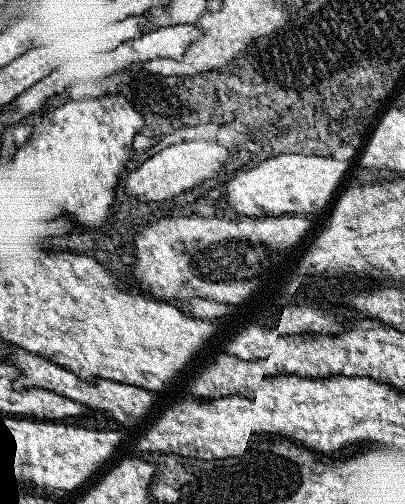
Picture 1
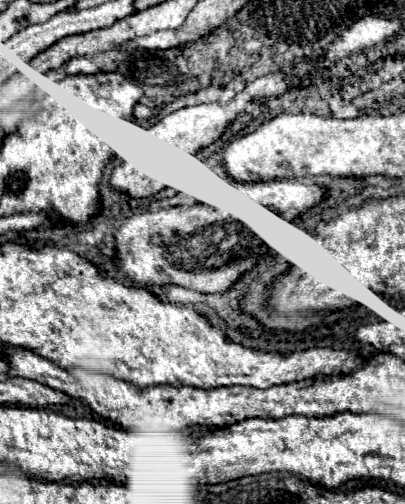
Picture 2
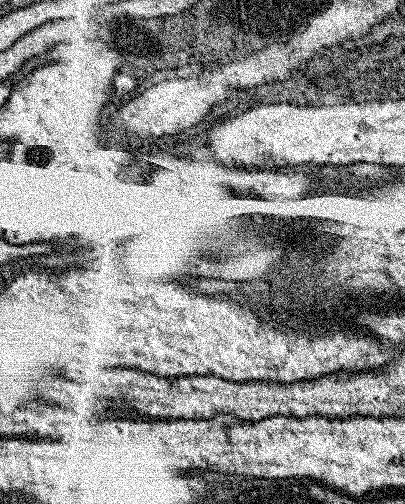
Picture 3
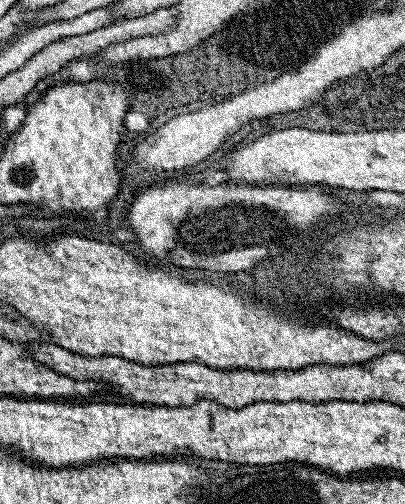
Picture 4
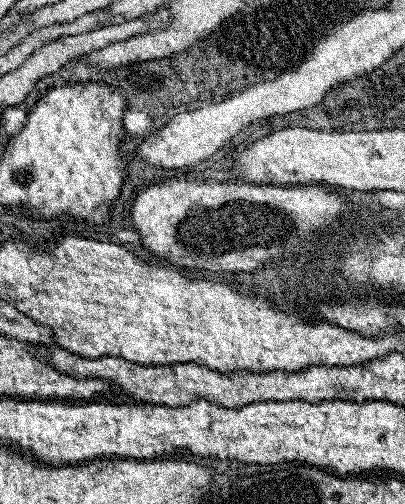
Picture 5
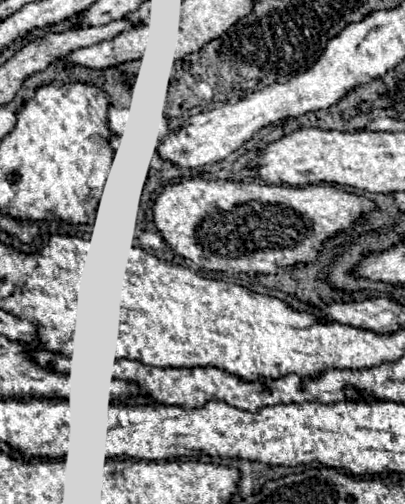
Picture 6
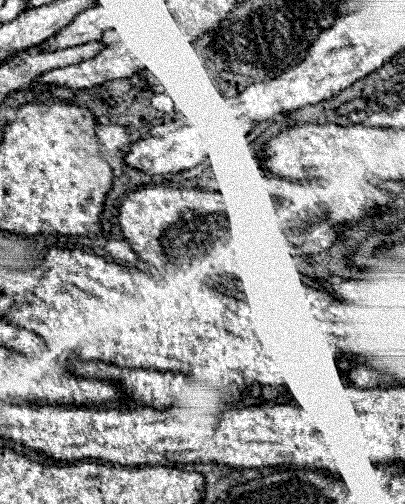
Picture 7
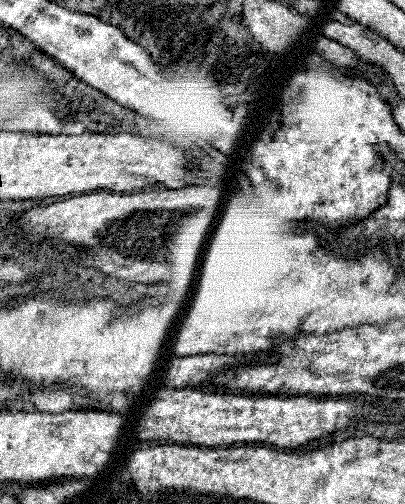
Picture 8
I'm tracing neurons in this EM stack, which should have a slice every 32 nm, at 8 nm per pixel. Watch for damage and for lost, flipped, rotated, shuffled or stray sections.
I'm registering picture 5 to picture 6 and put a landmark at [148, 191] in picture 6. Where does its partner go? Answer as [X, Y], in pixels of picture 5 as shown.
[130, 189]

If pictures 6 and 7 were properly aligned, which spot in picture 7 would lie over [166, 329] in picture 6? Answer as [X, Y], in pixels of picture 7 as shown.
[138, 327]

